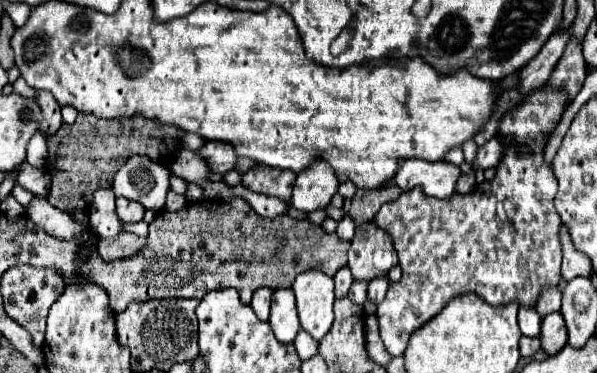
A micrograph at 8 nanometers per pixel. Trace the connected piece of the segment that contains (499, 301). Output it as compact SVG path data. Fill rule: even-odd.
M548 87L546 91L534 91L524 97L524 101L508 111L500 125L498 137L510 145L504 151L502 161L496 165L496 175L492 181L478 185L474 191L460 195L454 193L450 199L426 199L418 187L414 191L402 193L396 201L384 203L378 211L374 223L384 227L394 239L394 247L398 251L402 279L388 287L384 301L378 305L378 327L380 337L384 341L386 351L392 357L404 353L410 335L420 329L426 321L438 315L444 305L462 293L476 293L490 305L506 305L510 301L518 301L520 305L534 307L536 299L544 285L560 283L560 265L562 265L562 243L560 243L560 227L562 221L554 209L554 195L558 189L558 181L554 177L552 165L544 159L546 137L560 123L566 103L566 91L558 91Z

